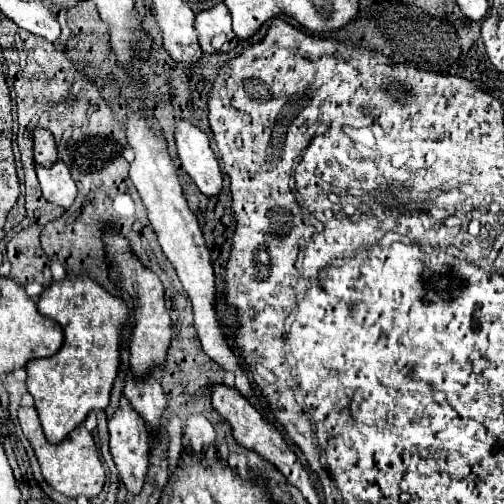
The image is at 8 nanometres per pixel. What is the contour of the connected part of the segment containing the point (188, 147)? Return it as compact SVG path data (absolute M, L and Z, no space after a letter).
M180 120L174 130L174 140L180 166L194 180L200 192L216 196L222 190L222 174L208 136L188 120Z

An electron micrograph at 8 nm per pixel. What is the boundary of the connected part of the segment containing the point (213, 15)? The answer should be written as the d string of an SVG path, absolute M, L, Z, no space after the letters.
M216 4L200 14L196 14L194 28L198 32L198 40L204 52L228 52L236 46L230 22L230 12L224 4Z

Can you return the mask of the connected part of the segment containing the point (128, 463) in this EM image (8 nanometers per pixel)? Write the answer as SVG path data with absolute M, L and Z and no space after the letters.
M126 398L120 400L120 408L116 410L114 418L108 422L108 430L110 430L110 454L124 480L124 486L130 494L140 494L148 476L150 442L148 442L148 432L146 432L146 426L142 424L142 418L138 416L138 412L134 412L134 408L130 408Z

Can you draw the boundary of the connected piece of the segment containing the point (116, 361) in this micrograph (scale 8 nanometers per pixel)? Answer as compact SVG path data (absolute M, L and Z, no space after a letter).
M86 272L52 280L38 298L38 310L62 326L64 344L54 356L26 364L26 384L34 396L34 406L48 442L58 444L68 432L80 426L92 410L104 410L110 404L110 392L120 372L120 336L130 314L124 298L110 294Z

